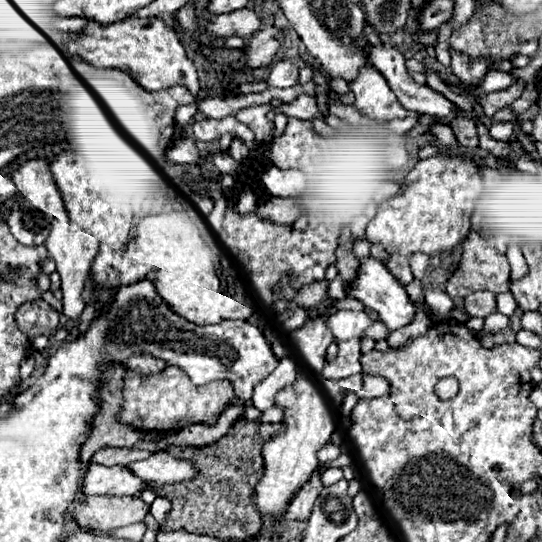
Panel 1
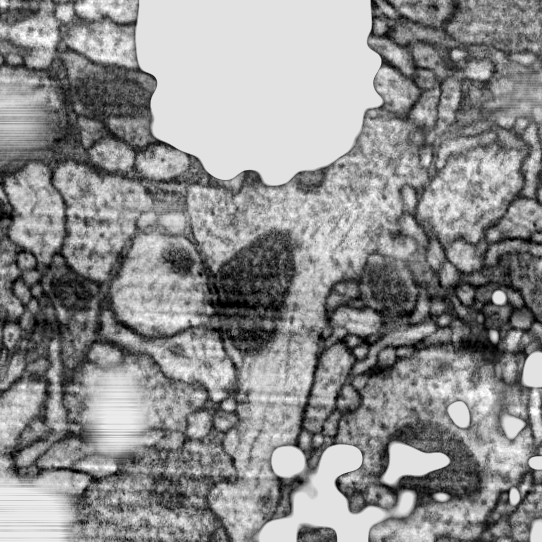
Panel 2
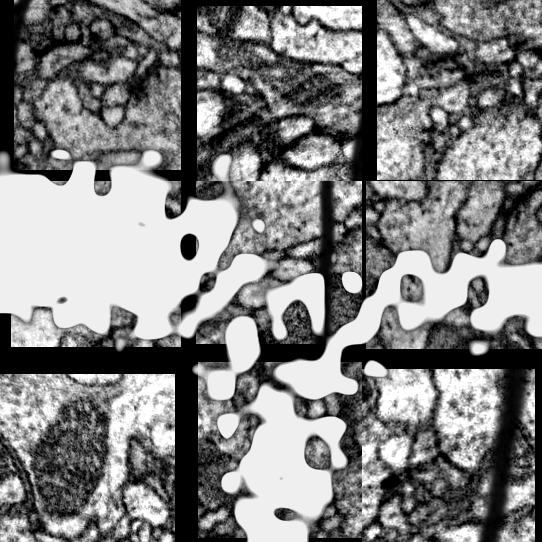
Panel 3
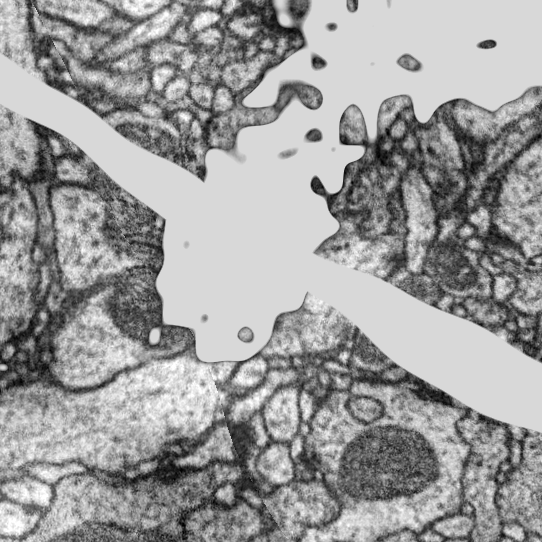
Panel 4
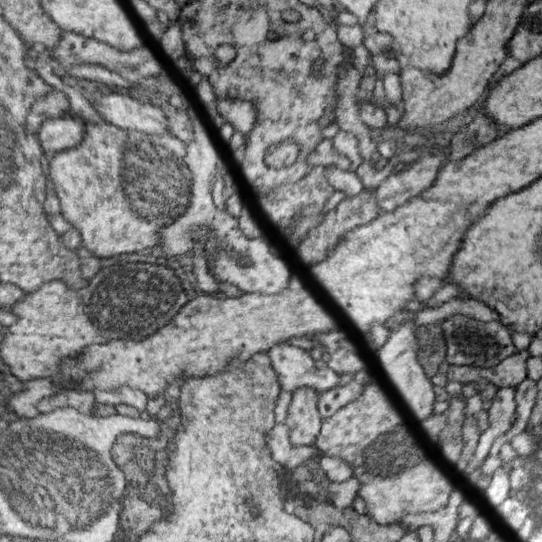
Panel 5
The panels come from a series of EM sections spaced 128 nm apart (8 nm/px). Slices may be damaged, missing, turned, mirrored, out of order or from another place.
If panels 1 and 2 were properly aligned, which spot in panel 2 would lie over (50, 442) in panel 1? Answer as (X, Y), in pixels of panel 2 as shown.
(27, 437)

